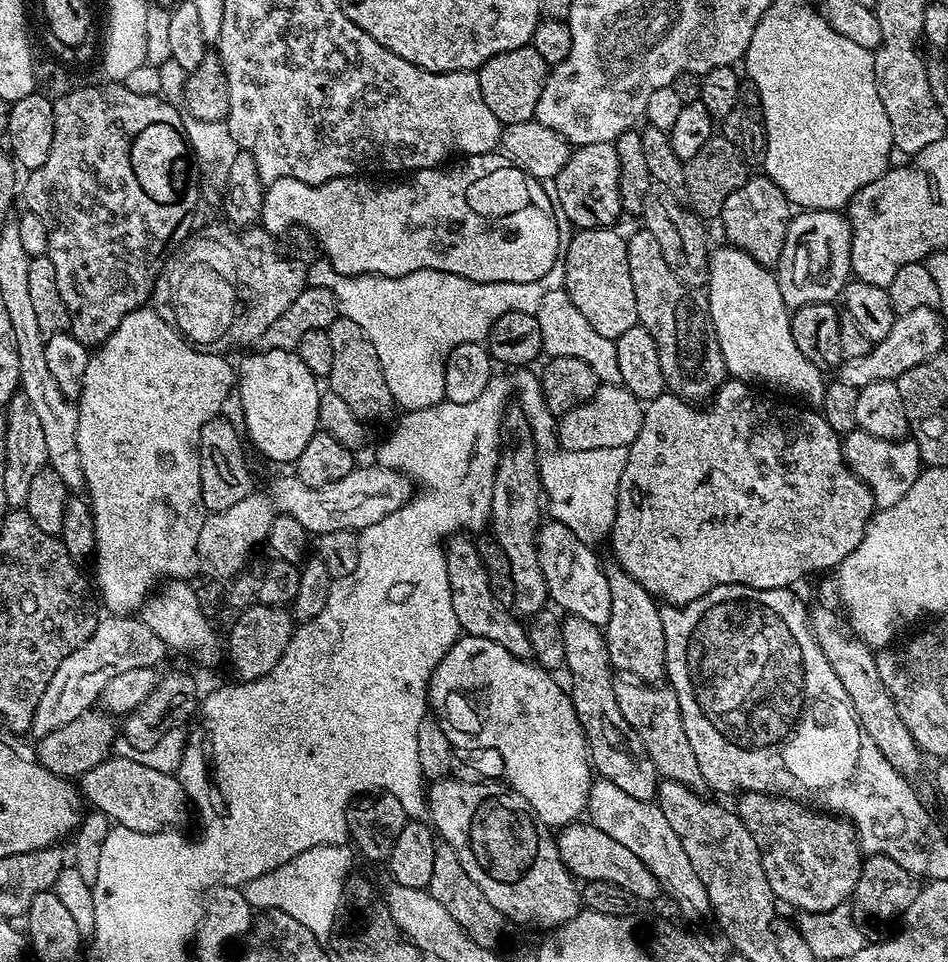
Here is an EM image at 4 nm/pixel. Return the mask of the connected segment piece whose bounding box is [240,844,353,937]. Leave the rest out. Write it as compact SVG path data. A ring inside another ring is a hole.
M327 844L326 846L314 846L310 850L298 854L290 862L283 863L272 871L259 878L241 885L241 892L248 902L256 910L282 911L301 922L315 936L321 937L324 932L330 931L335 922L341 902L344 902L349 874L352 868L353 849L346 844Z

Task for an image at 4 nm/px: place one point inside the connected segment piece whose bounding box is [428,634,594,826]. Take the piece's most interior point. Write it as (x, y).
(485, 697)

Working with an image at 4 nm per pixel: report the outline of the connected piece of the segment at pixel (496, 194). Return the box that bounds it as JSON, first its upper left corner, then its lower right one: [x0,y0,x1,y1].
[259,151,562,284]

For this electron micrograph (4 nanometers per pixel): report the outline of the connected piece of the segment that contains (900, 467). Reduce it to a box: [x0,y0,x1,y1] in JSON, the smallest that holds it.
[842,426,922,509]

